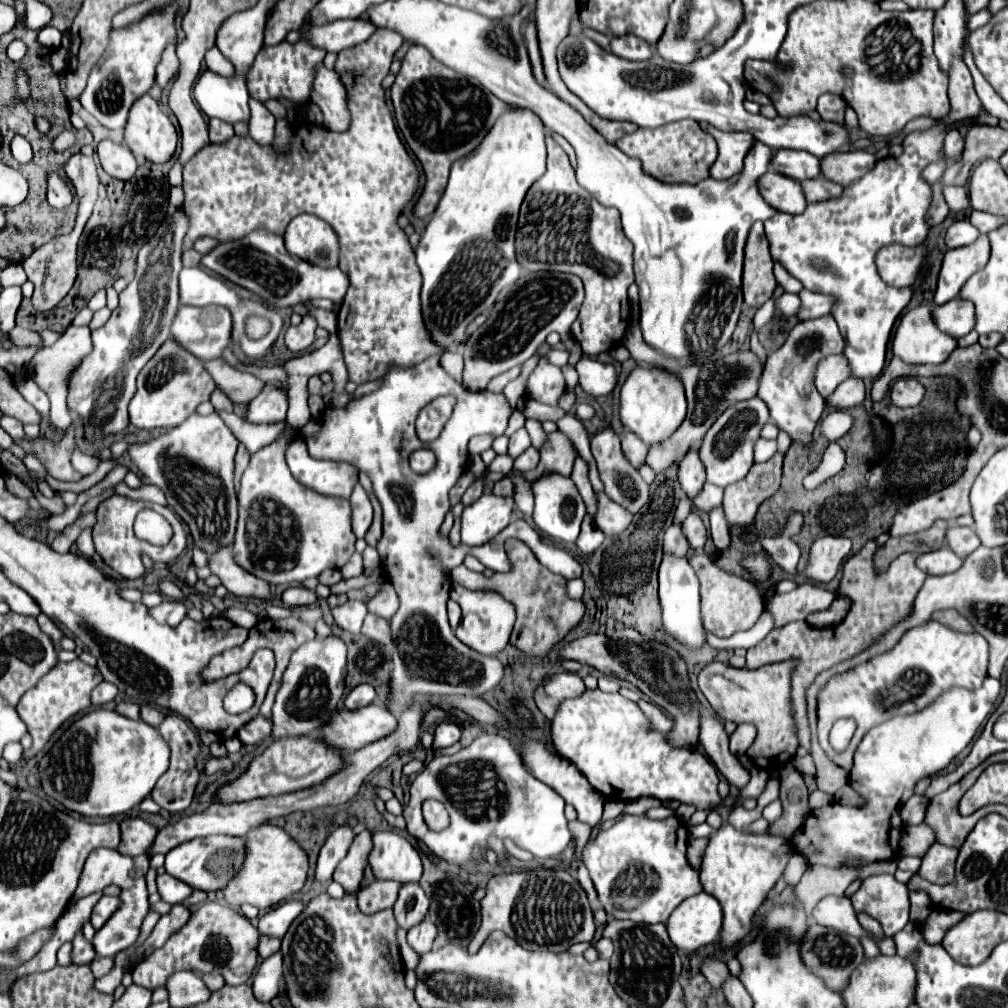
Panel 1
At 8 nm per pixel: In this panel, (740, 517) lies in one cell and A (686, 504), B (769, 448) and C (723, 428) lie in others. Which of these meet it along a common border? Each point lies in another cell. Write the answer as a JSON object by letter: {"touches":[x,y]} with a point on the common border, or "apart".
{"A":"apart","B":{"touches":[767,459]},"C":{"touches":[741,478]}}

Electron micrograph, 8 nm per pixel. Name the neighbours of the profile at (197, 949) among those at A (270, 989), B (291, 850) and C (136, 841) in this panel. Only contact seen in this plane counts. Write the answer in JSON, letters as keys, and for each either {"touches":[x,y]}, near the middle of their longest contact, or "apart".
{"A":{"touches":[254,971]},"B":{"touches":[231,906]},"C":"apart"}

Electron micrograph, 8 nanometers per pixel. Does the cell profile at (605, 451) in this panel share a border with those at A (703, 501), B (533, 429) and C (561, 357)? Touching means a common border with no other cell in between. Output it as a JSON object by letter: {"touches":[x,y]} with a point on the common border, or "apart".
{"A":"apart","B":"apart","C":"apart"}

